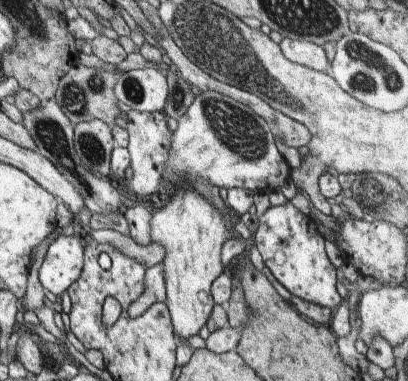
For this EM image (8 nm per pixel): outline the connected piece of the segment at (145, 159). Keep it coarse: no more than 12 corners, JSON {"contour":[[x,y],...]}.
{"contour":[[128,111],[132,177],[120,188],[158,191],[173,132],[164,111]]}

